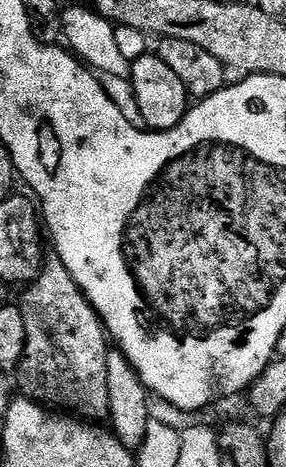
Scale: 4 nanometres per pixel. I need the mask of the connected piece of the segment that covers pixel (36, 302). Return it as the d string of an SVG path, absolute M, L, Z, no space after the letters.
M58 256L46 259L43 271L32 282L26 283L21 301L25 316L25 352L19 362L17 377L18 391L32 401L70 412L86 421L101 422L111 413L109 408L109 380L107 379L107 352L109 335L91 306L91 301L81 292L77 280L69 276L69 268Z

